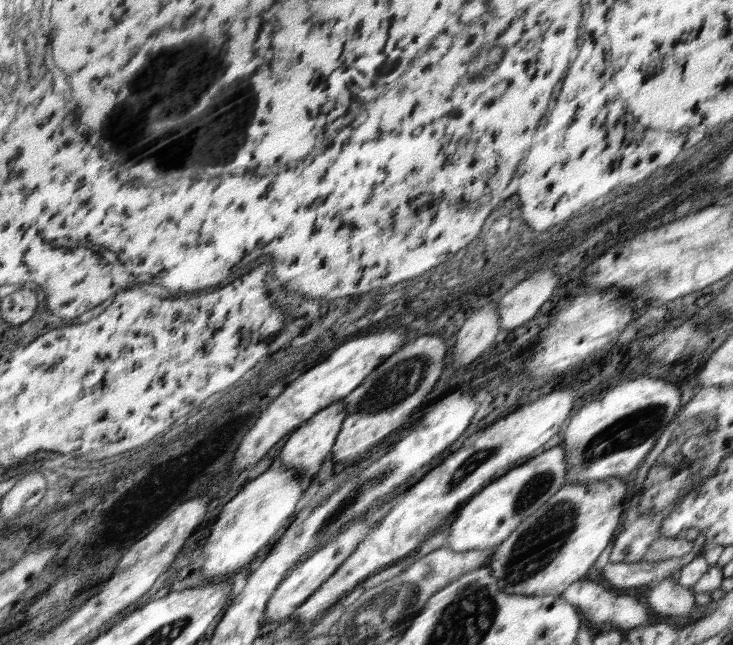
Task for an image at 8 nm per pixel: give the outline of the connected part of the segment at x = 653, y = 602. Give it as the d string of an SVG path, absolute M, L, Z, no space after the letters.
M674 578L652 583L647 592L650 608L664 617L685 618L692 621L696 601L690 589L678 585Z

